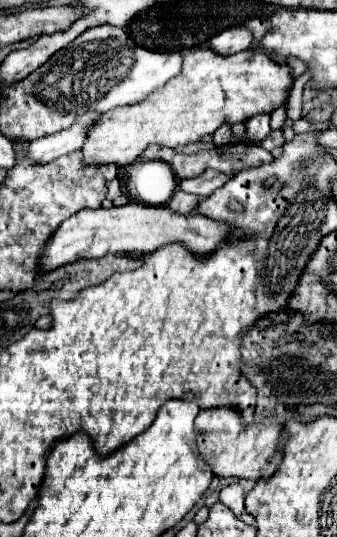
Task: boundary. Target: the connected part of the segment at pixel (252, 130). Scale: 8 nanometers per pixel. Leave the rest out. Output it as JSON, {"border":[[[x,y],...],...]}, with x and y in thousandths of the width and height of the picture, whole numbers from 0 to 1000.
{"border":[[[763,212],[751,220],[739,220],[727,227],[733,235],[733,257],[745,264],[774,264],[780,257],[792,257],[804,250],[804,235],[798,235],[798,212]]]}

